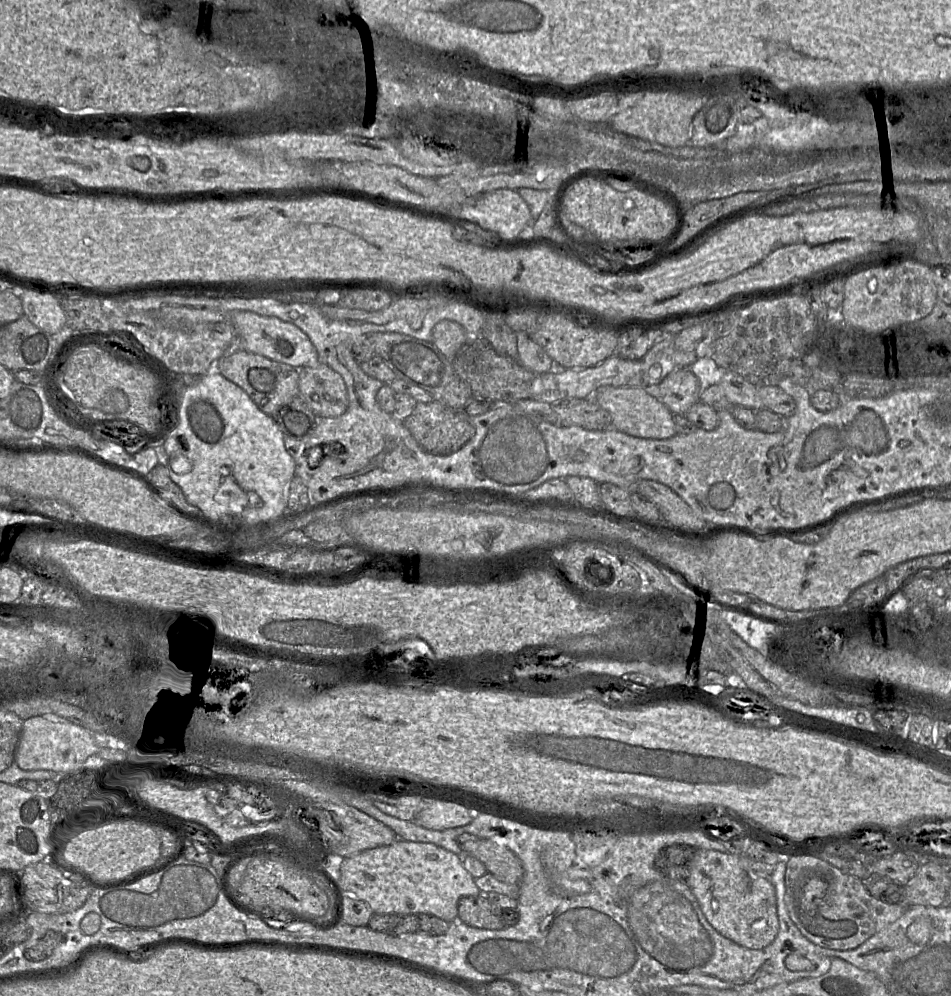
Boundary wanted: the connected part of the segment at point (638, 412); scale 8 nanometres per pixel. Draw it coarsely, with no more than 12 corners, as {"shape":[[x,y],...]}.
{"shape":[[604,386],[591,397],[627,435],[675,436],[673,413],[643,388]]}

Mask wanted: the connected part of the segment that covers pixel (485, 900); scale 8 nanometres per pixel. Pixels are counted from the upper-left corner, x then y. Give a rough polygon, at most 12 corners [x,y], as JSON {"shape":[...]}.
{"shape":[[495,892],[458,900],[466,924],[500,930],[517,922],[518,899]]}

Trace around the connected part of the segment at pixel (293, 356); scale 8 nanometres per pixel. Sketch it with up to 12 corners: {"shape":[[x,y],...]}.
{"shape":[[235,312],[238,346],[291,365],[317,367],[318,352],[294,324]]}

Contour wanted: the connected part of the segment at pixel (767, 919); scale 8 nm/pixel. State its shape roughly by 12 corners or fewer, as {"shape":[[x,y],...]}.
{"shape":[[697,850],[686,884],[717,932],[749,949],[775,939],[769,879],[738,855]]}

